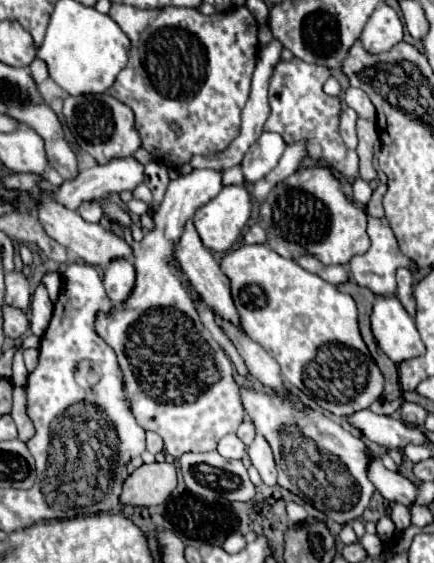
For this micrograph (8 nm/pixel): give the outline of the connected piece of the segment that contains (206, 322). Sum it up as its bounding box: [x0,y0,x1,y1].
[195,300,249,376]

